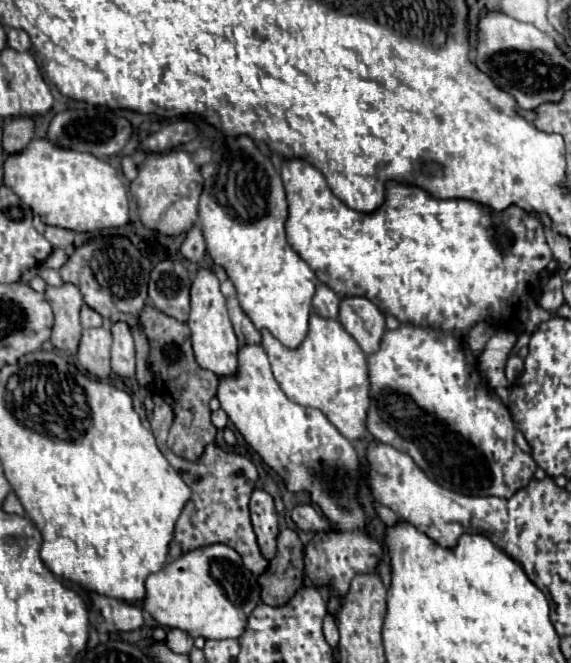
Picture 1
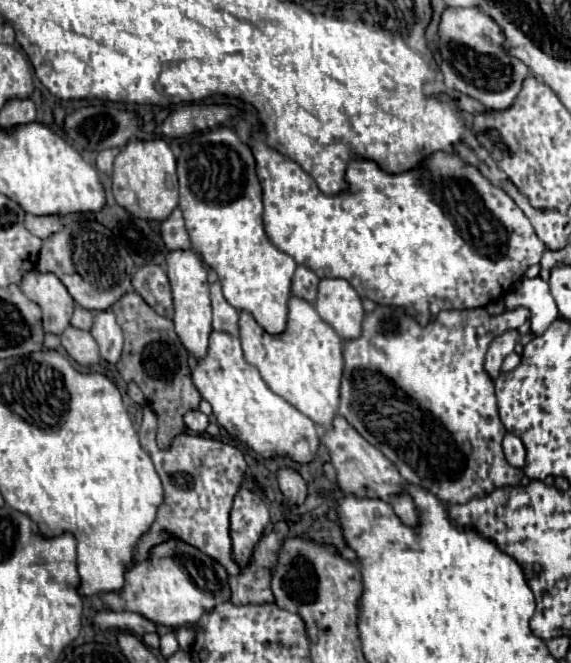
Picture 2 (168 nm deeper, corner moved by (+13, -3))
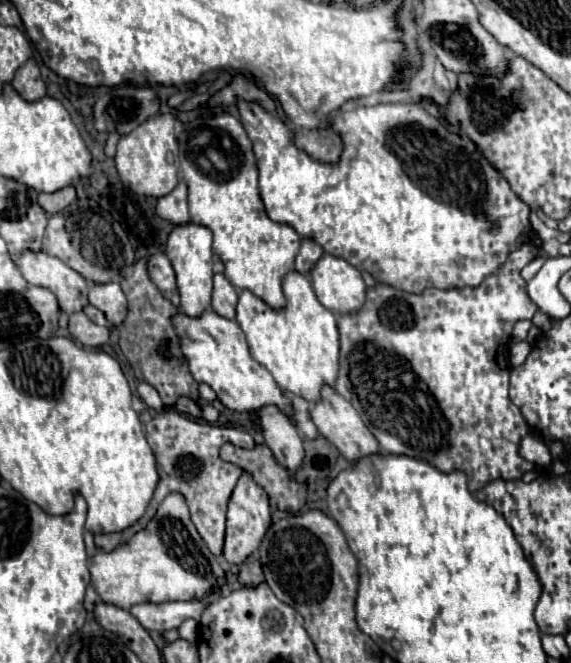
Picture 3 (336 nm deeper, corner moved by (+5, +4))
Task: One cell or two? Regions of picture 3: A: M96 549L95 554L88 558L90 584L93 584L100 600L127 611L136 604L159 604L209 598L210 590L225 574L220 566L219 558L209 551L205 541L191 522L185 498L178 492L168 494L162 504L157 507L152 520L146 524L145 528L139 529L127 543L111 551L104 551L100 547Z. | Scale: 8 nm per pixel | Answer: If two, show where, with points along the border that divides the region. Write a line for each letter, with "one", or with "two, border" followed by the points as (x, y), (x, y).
A: one

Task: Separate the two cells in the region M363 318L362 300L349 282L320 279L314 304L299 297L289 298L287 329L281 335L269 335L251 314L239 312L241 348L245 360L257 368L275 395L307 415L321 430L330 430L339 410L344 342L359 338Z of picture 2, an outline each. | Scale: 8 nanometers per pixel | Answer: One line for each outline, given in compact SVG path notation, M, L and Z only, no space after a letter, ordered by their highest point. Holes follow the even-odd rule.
M320 279L314 306L344 342L361 335L365 310L357 291L345 279Z
M290 297L287 329L281 335L269 335L246 312L239 312L239 329L245 360L257 368L267 387L307 415L321 430L333 428L340 403L344 341L321 319L314 304Z

